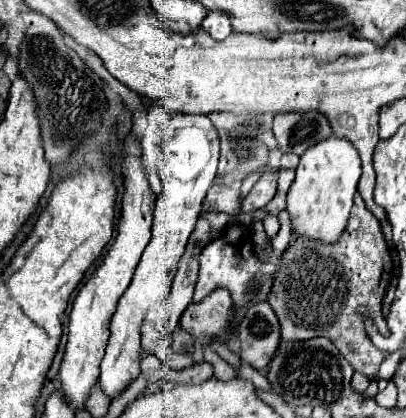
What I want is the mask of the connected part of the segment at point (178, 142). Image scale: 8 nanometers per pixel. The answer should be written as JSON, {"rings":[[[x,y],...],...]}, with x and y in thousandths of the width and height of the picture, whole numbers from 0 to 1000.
{"rings":[[[466,270],[426,275],[401,304],[397,366],[401,366],[401,390],[392,400],[392,423],[401,433],[401,462],[387,471],[382,486],[382,524],[372,553],[377,562],[347,610],[323,682],[303,701],[288,744],[273,763],[273,806],[259,854],[249,864],[244,911],[249,911],[249,931],[268,950],[303,935],[347,892],[342,778],[352,773],[362,739],[411,711],[421,672],[436,648],[436,629],[456,605],[466,562],[480,548],[485,514],[495,505],[495,481],[534,419],[534,385],[539,385],[534,309],[510,275],[466,275]]]}

